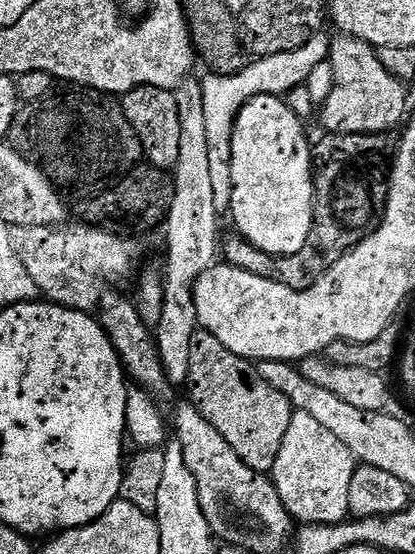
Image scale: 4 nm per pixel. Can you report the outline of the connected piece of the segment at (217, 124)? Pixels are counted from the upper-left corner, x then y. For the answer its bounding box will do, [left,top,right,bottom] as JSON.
[202,33,332,214]

